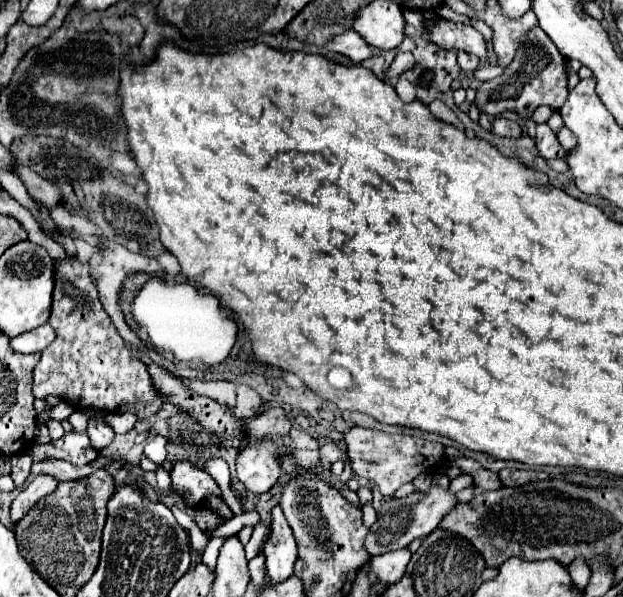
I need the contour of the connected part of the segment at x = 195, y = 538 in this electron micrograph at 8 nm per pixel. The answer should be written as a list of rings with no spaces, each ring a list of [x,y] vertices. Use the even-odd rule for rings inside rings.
[[[194,521],[190,523],[190,527],[186,525],[186,529],[190,531],[190,545],[192,545],[194,553],[196,553],[196,555],[202,555],[204,549],[206,549],[206,545],[208,545],[208,535],[206,535]]]

